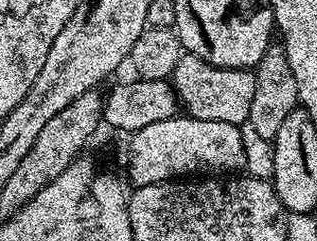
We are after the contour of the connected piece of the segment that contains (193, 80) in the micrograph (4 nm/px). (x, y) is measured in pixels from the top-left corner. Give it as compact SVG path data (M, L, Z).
M183 52L174 69L172 85L181 109L191 118L220 120L220 124L233 126L242 126L250 121L256 80L249 70L211 66L208 60L200 56Z

